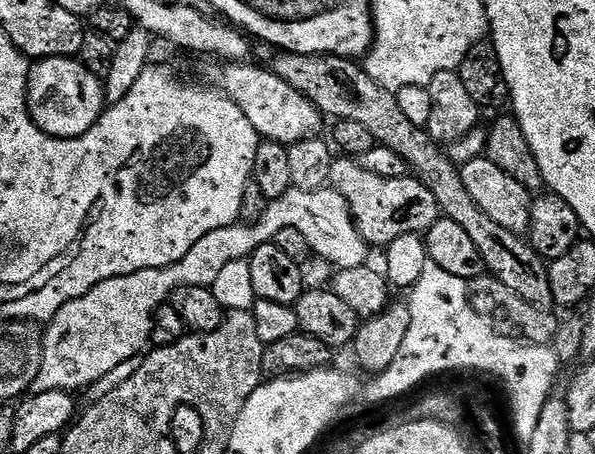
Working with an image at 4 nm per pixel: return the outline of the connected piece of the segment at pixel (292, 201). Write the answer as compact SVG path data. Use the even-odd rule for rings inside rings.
M333 187L312 191L289 189L280 195L280 199L269 202L256 222L235 223L216 231L208 231L208 235L204 235L204 239L200 239L200 243L196 243L196 247L192 247L184 259L168 267L145 269L132 275L108 279L92 287L88 295L64 303L64 307L56 311L42 334L40 375L36 375L33 392L59 389L73 394L74 389L86 389L104 380L125 361L133 362L151 344L154 313L160 306L167 304L178 289L213 287L220 271L224 271L230 261L249 259L256 247L271 244L274 236L284 231L284 227L296 227L296 231L308 239L311 254L315 258L323 257L333 267L347 269L367 264L366 240L354 226L354 216L350 213L348 203Z

